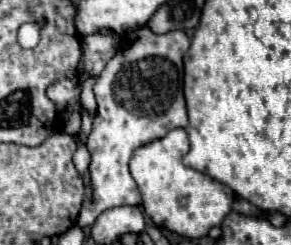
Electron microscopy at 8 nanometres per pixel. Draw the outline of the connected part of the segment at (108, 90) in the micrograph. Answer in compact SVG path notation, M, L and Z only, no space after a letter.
M143 26L141 30L135 30L133 34L121 38L121 46L117 54L107 62L105 70L101 72L93 88L99 104L97 116L93 118L93 130L87 138L87 148L91 154L89 174L93 182L93 202L83 202L76 222L80 228L90 227L103 210L125 206L125 204L137 206L141 202L141 196L127 168L133 150L145 142L165 136L173 128L187 128L187 110L183 98L183 54L187 50L189 50L189 38L185 36L185 32L179 30L173 34L157 36L147 26Z

